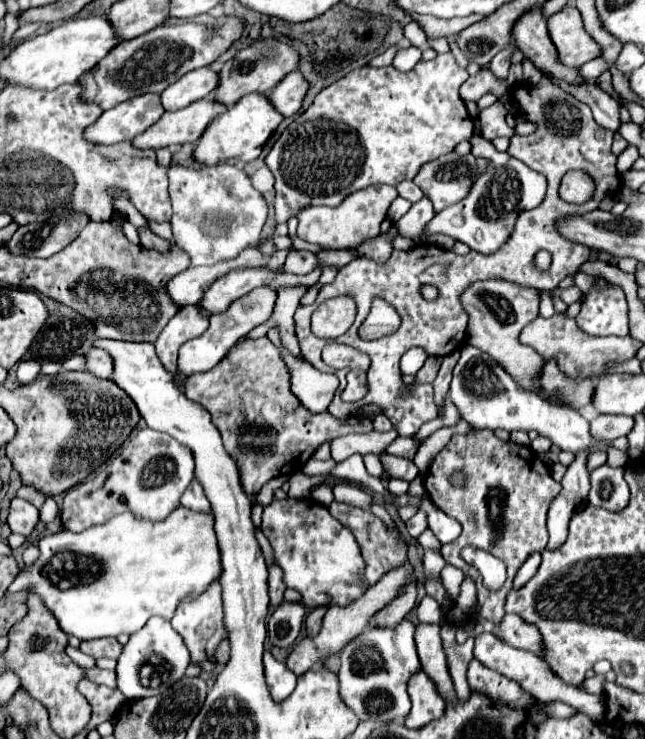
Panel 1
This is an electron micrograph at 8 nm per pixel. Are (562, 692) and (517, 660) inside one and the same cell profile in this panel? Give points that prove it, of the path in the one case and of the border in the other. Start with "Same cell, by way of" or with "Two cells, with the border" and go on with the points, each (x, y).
Same cell, by way of (541, 676)

